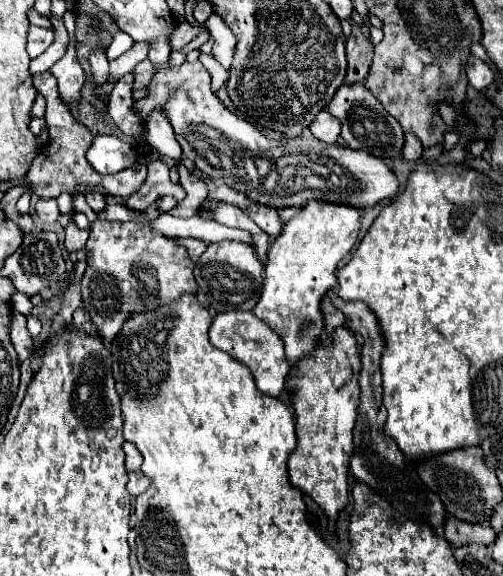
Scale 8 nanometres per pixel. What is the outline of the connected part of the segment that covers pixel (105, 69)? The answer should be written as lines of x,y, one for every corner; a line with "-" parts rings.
93,51
93,55
89,57
89,63
91,63
91,69
93,69
93,77
95,77
95,83
101,87
107,83
109,79
109,61
105,57
103,51

